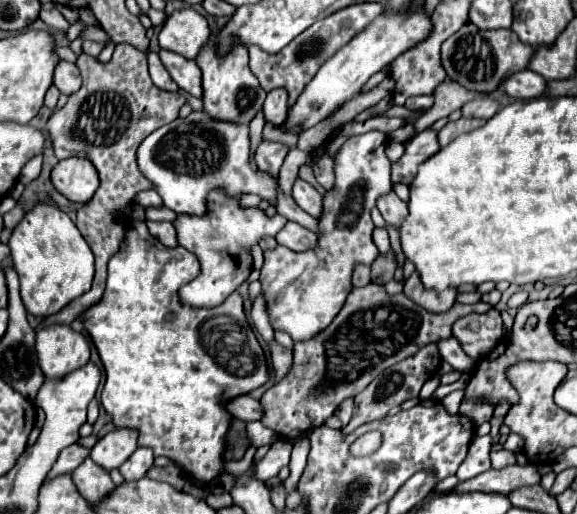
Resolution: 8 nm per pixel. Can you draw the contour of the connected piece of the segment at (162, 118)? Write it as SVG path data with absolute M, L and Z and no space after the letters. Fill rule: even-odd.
M123 43L115 47L115 53L109 63L99 63L91 55L79 55L77 59L79 71L83 71L83 85L77 93L73 93L67 105L51 115L47 121L47 129L53 137L53 149L57 159L67 157L85 157L89 159L99 173L99 189L93 199L77 211L77 229L89 243L95 255L95 279L93 287L71 301L61 313L43 321L37 329L53 323L73 323L79 315L83 315L91 305L97 305L105 291L107 279L107 261L117 253L125 231L131 221L119 217L119 211L135 203L137 193L145 189L153 189L151 181L143 177L137 167L137 147L143 143L143 137L151 135L155 129L175 121L179 115L179 107L185 103L185 97L177 91L157 89L147 73L147 55L137 51L135 47ZM83 113L83 127L79 129L79 119Z

